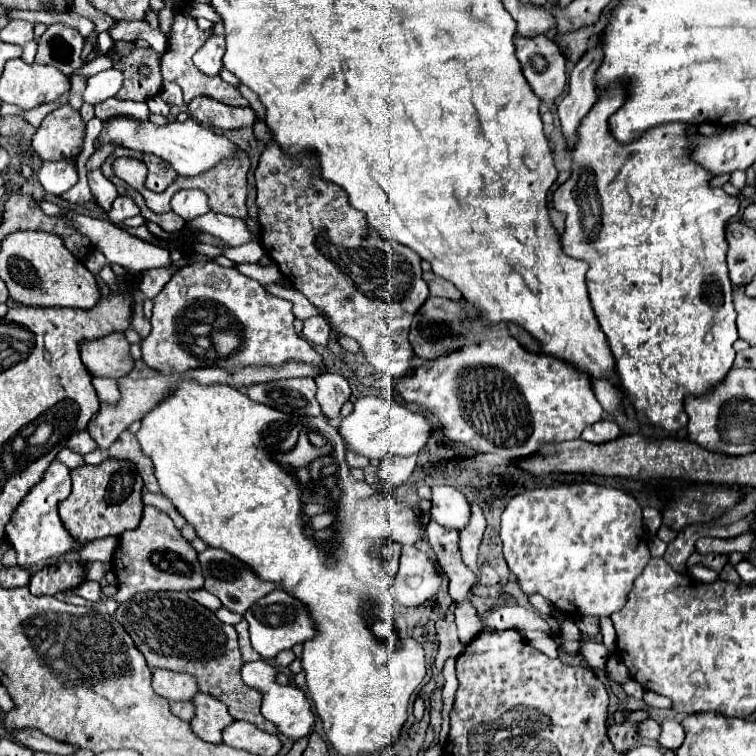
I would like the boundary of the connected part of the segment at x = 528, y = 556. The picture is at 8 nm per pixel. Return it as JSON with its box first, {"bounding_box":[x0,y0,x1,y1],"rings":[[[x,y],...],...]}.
{"bounding_box":[501,482,651,618],"rings":[[[591,482],[533,488],[515,496],[501,516],[501,540],[507,566],[517,576],[521,590],[545,596],[557,610],[571,616],[603,618],[621,610],[633,590],[635,578],[651,558],[637,500],[621,490]]]}

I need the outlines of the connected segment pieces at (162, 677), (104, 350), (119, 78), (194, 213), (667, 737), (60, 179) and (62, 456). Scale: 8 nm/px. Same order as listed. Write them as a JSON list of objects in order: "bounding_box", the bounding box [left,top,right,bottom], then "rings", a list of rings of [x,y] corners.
[{"bounding_box":[153,668,199,700],"rings":[[[153,668],[153,690],[167,700],[191,700],[199,692],[197,682],[191,674]]]},{"bounding_box":[79,332,133,378],"rings":[[[111,332],[105,338],[85,340],[79,346],[81,360],[89,374],[103,378],[123,378],[133,368],[129,342],[123,332]]]},{"bounding_box":[83,68,123,104],"rings":[[[115,68],[103,70],[87,80],[87,88],[83,92],[83,102],[87,104],[99,104],[119,92],[123,84],[123,74]]]},{"bounding_box":[171,190,211,220],"rings":[[[181,190],[173,196],[171,208],[183,220],[193,220],[201,214],[207,214],[211,208],[207,204],[207,194],[201,190]]]},{"bounding_box":[659,720,685,750],"rings":[[[667,720],[667,722],[661,724],[661,728],[663,728],[663,732],[661,732],[661,740],[659,740],[659,744],[661,744],[663,748],[675,750],[677,746],[681,746],[685,732],[683,732],[683,728],[679,726],[679,722],[675,722],[675,720]]]},{"bounding_box":[35,158,79,196],"rings":[[[75,158],[59,160],[59,162],[43,162],[41,168],[35,172],[41,186],[55,196],[65,194],[79,182],[79,172]]]},{"bounding_box":[56,447,85,470],"rings":[[[66,447],[59,452],[56,458],[64,463],[70,470],[85,464],[83,457],[80,454],[74,453]]]}]

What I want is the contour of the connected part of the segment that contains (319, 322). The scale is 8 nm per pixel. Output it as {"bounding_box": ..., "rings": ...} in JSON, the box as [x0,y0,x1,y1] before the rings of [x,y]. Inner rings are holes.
{"bounding_box":[302,316,330,346],"rings":[[[311,316],[303,322],[302,334],[311,343],[326,346],[330,340],[330,326],[323,316]]]}

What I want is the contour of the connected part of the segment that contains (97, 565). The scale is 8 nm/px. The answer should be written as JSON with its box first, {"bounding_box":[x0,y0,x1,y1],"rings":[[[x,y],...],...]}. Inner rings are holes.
{"bounding_box":[87,562,111,582],"rings":[[[91,562],[87,568],[87,578],[99,582],[111,570],[111,562]]]}

